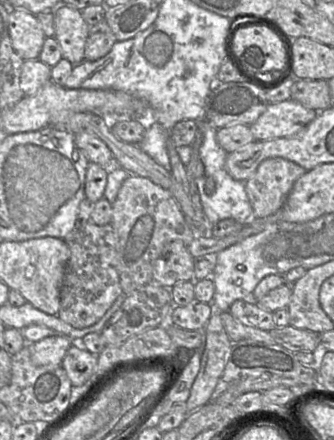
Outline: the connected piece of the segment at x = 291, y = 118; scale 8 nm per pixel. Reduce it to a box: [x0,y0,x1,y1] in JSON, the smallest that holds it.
[249,99,317,141]

